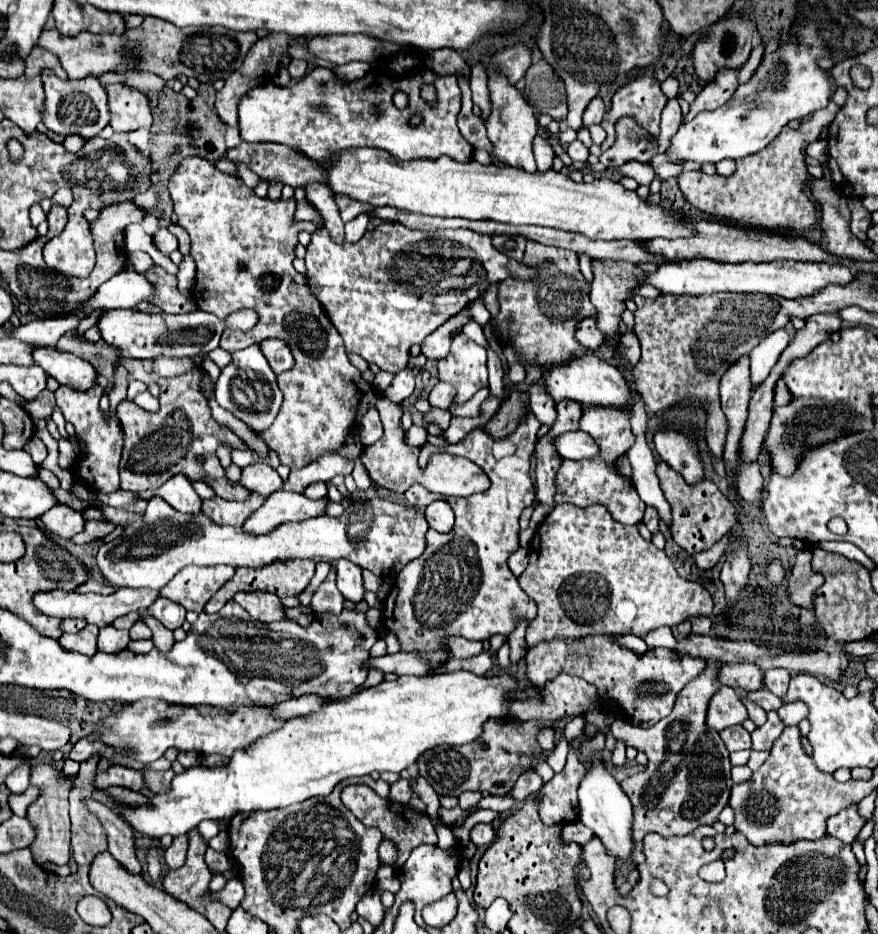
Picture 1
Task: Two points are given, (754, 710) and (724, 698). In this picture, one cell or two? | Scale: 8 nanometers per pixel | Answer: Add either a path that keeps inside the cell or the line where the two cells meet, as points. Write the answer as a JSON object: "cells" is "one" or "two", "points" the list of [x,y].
{"cells":"two","points":[[739,691],[739,697],[741,698],[741,701],[743,701],[743,703],[745,704],[745,707],[748,711],[748,718]]}

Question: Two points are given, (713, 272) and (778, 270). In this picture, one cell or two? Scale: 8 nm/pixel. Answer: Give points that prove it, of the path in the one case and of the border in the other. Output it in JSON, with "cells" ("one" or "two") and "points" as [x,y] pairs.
{"cells":"one","points":[[746,278]]}

